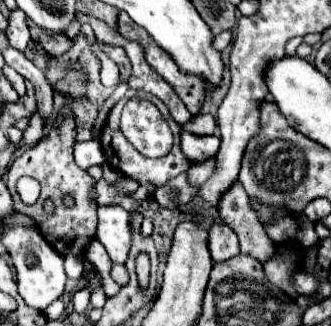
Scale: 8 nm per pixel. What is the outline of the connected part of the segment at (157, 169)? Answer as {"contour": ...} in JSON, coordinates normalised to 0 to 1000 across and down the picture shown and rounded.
{"contour":[[[393,273],[393,279],[338,328],[338,340],[326,347],[326,365],[320,365],[314,390],[308,390],[302,439],[308,439],[308,463],[314,463],[314,475],[320,475],[320,494],[326,494],[350,525],[363,525],[369,537],[381,537],[381,543],[393,543],[393,549],[405,549],[405,555],[417,555],[417,561],[465,555],[471,567],[495,567],[495,561],[508,561],[514,549],[526,549],[532,537],[568,525],[568,518],[574,518],[574,494],[562,488],[562,475],[556,475],[550,457],[544,457],[544,390],[538,390],[532,371],[514,359],[514,347],[502,347],[495,359],[502,359],[502,371],[508,371],[508,383],[514,383],[514,396],[520,396],[520,408],[526,408],[526,451],[520,451],[520,463],[514,463],[502,482],[483,482],[483,488],[447,488],[447,482],[429,482],[417,463],[405,463],[405,451],[381,433],[381,420],[369,414],[369,402],[363,402],[363,390],[356,390],[356,377],[363,377],[363,340],[369,340],[375,316],[387,310],[387,298],[429,298],[429,285],[405,285],[405,279]]]}

